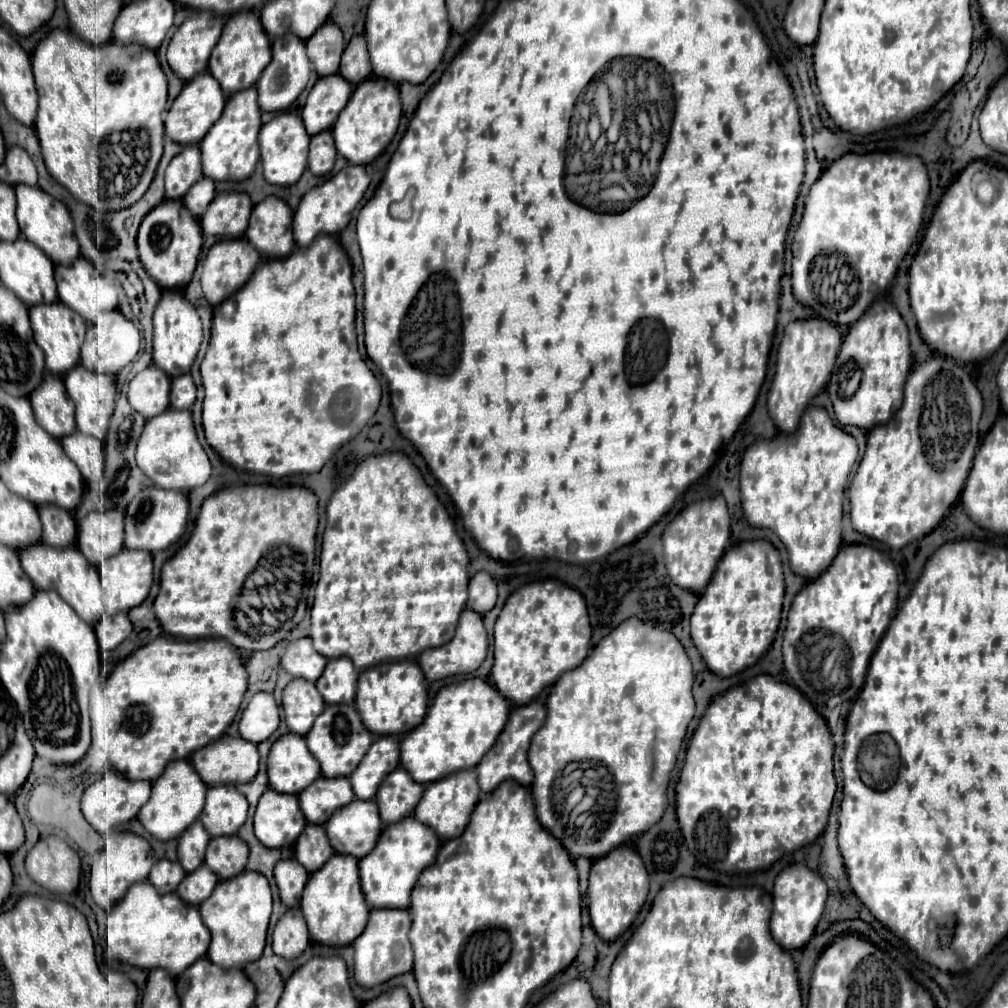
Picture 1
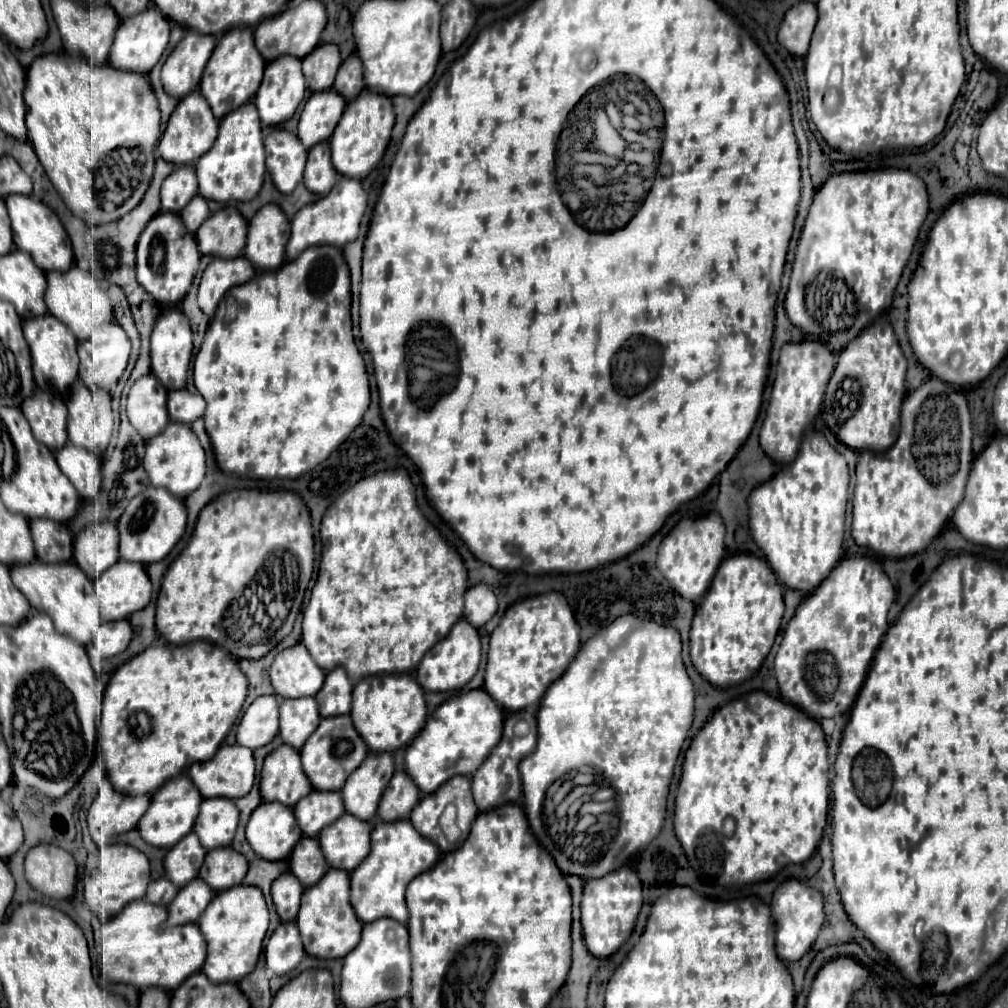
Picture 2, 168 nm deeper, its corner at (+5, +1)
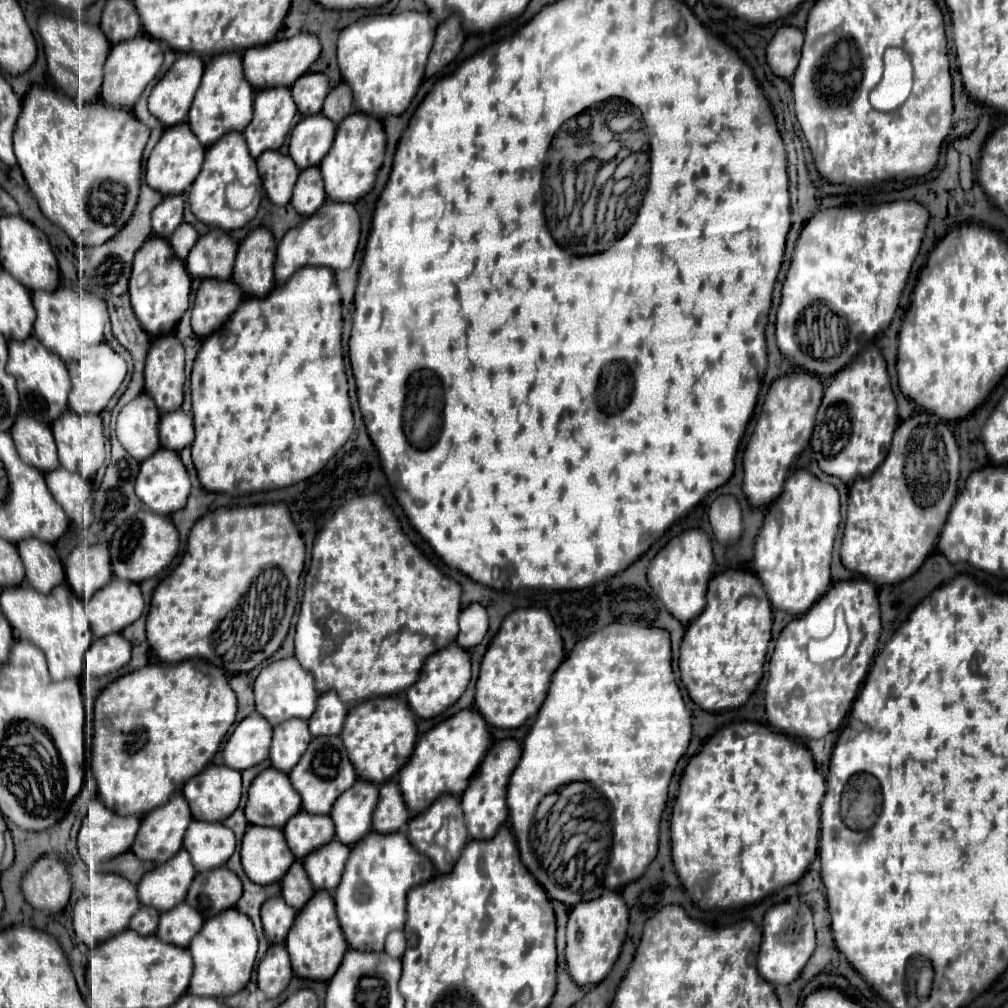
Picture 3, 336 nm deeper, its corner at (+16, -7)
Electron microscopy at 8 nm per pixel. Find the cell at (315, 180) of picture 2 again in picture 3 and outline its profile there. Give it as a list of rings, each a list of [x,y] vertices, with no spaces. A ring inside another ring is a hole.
[[[306,167],[300,171],[294,193],[292,193],[292,207],[308,217],[312,215],[322,203],[326,201],[326,193],[324,193],[324,183],[322,183],[322,175],[318,167]]]

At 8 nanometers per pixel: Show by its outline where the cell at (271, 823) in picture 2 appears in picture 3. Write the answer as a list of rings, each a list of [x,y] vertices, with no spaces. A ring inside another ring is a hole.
[[[248,825],[248,831],[244,833],[240,857],[246,875],[254,883],[278,883],[296,859],[282,829],[256,825]]]

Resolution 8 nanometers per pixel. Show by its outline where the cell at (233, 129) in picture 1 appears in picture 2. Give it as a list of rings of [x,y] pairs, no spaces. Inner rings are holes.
[[[245,103],[219,121],[219,137],[195,163],[195,173],[199,179],[199,195],[219,203],[251,201],[261,191],[265,179],[265,151],[261,121],[253,103]]]

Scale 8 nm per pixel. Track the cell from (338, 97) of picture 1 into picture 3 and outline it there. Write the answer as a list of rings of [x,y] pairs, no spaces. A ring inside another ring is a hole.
[[[322,113],[302,117],[290,135],[290,157],[298,169],[318,165],[332,145],[336,125]]]

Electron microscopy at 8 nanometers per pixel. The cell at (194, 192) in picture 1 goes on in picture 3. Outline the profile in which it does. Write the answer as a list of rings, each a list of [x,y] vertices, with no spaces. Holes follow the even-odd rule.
[[[180,223],[180,227],[174,231],[174,235],[170,237],[170,245],[172,245],[172,249],[176,251],[176,255],[180,257],[180,259],[186,259],[186,255],[188,255],[188,251],[192,249],[192,243],[196,243],[196,239],[198,239],[198,233],[196,233],[196,229],[190,225],[190,223]]]

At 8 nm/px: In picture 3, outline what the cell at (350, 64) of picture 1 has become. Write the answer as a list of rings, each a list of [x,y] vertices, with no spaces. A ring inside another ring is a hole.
[[[342,81],[328,93],[322,113],[328,119],[332,119],[334,123],[340,123],[340,119],[344,119],[346,115],[352,113],[352,89],[348,87],[348,83]]]

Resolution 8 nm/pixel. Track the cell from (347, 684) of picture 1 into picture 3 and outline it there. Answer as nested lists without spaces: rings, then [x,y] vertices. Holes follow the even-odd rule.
[[[326,691],[318,697],[316,711],[312,713],[312,719],[308,719],[310,733],[314,737],[320,735],[338,735],[340,727],[344,725],[344,717],[348,713],[348,707],[338,699],[336,691]]]

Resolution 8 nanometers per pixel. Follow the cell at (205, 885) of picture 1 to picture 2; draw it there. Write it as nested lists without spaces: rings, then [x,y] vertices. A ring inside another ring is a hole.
[[[193,879],[187,887],[179,889],[177,897],[167,907],[171,925],[197,923],[199,915],[205,911],[211,899],[213,899],[211,887],[207,887],[207,883],[203,883],[201,879]]]

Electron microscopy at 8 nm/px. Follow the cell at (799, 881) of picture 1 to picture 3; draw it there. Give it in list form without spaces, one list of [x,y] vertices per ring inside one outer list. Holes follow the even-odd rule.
[[[776,903],[764,915],[764,935],[758,953],[758,971],[768,983],[790,983],[794,981],[806,961],[810,959],[816,947],[816,931],[812,923],[812,909],[802,903],[802,907],[794,907],[792,903]]]

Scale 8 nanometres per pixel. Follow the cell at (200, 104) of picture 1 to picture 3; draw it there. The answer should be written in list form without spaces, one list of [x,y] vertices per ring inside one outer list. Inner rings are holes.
[[[186,121],[176,123],[164,131],[160,141],[152,149],[152,153],[146,161],[146,179],[148,179],[148,183],[152,183],[152,187],[156,187],[156,191],[160,191],[164,195],[184,193],[192,185],[196,175],[200,173],[204,153],[206,153],[206,149],[200,147],[200,141],[196,139],[196,135],[188,127],[188,123]]]

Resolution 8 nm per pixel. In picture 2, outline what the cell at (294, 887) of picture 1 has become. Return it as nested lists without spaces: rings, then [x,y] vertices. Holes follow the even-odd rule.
[[[283,873],[279,879],[275,879],[271,887],[271,895],[277,907],[277,915],[281,917],[283,923],[295,921],[295,915],[299,913],[301,893],[303,893],[303,885],[299,883],[299,879],[295,879],[295,875]]]

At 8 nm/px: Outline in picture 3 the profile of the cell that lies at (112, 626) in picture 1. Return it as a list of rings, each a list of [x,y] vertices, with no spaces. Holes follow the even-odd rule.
[[[120,633],[94,639],[84,655],[84,673],[100,677],[124,667],[130,659],[130,649],[130,641]]]

